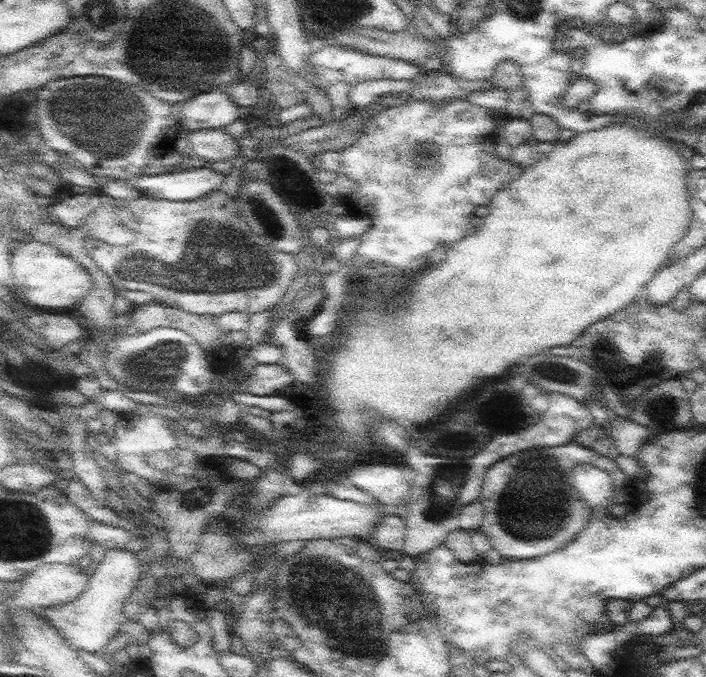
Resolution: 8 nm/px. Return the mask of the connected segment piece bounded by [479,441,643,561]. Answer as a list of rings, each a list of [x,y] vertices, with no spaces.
[[[569,442],[562,446],[550,446],[550,448],[530,448],[520,454],[511,454],[510,458],[504,458],[502,462],[496,462],[484,477],[479,500],[483,505],[485,514],[480,531],[490,538],[490,545],[502,555],[502,560],[533,560],[544,554],[554,553],[558,548],[564,548],[570,540],[576,538],[578,532],[582,532],[590,523],[592,508],[582,499],[574,486],[572,472],[579,464],[590,464],[606,470],[614,482],[614,498],[609,506],[609,514],[612,518],[619,519],[629,513],[634,513],[643,504],[643,496],[638,491],[637,480],[630,478],[622,472],[614,459],[602,456],[596,450],[587,446]]]

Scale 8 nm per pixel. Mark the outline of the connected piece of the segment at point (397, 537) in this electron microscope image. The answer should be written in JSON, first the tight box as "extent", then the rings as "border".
{"extent":[371,511,405,551],"border":[[[393,511],[376,525],[371,541],[380,551],[401,550],[405,542],[405,520]]]}

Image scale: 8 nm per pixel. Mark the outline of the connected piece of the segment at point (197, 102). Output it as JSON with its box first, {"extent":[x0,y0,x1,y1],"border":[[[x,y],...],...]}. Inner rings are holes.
{"extent":[179,87,239,132],"border":[[[216,87],[183,103],[179,125],[184,132],[206,128],[224,128],[239,119],[238,105],[226,94],[224,87]]]}

